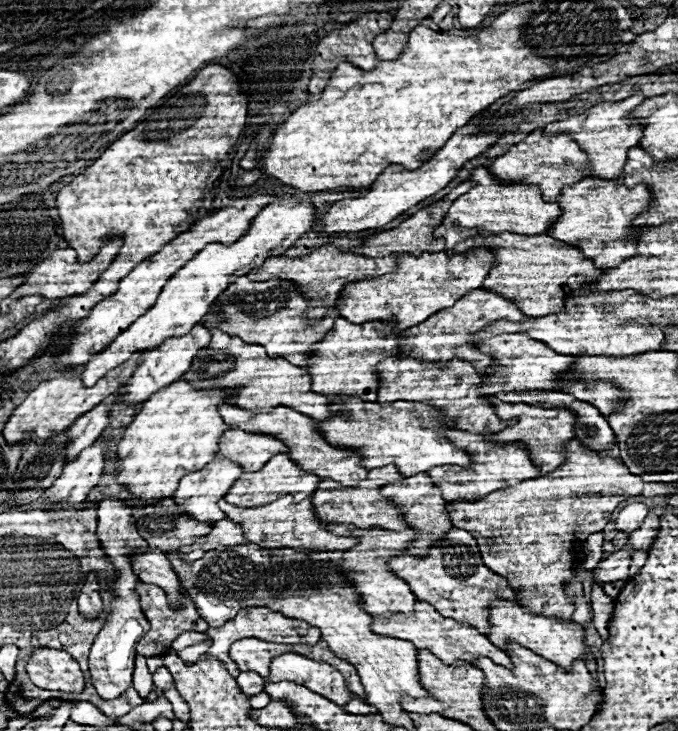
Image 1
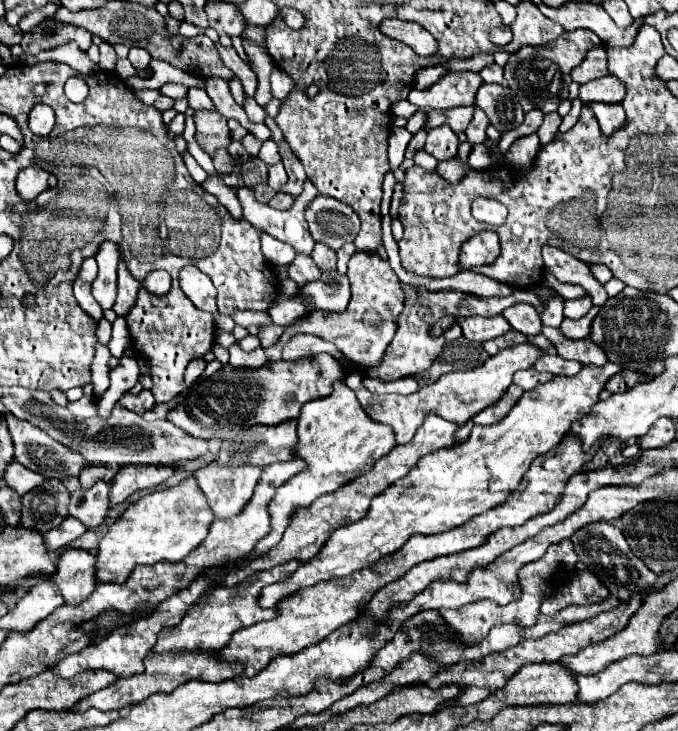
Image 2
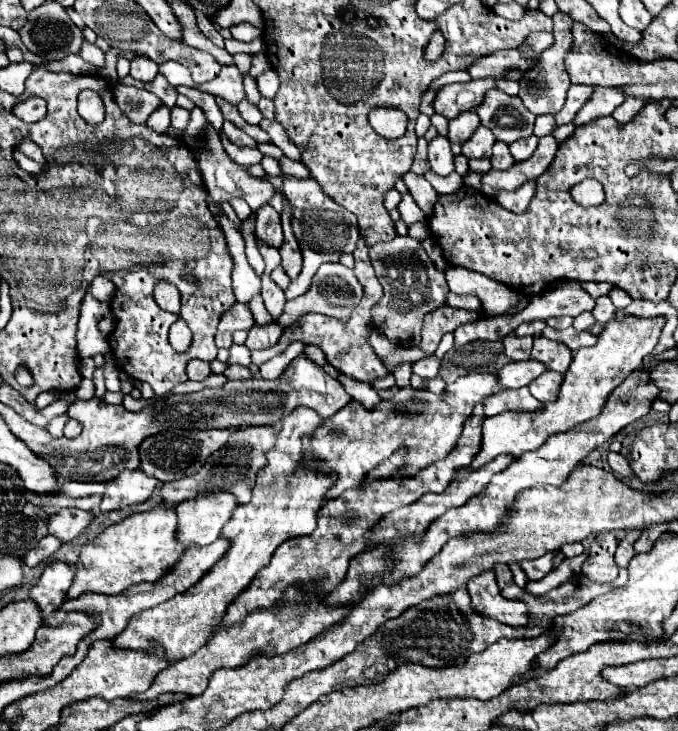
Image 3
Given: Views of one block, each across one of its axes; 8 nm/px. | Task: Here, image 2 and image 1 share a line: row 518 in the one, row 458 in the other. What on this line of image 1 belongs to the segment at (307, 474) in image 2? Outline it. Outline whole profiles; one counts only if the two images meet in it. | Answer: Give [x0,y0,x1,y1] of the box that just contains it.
[224,454,320,508]

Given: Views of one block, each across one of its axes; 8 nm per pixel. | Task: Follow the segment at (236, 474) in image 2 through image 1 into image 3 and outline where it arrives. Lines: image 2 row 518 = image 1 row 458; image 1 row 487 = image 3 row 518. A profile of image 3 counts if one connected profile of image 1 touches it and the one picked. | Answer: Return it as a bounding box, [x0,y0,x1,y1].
[176,492,238,544]

